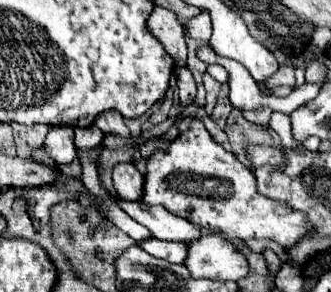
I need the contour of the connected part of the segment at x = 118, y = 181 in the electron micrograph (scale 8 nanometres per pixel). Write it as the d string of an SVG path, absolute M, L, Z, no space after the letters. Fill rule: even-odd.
M116 163L112 169L114 177L114 189L120 199L134 201L142 195L142 185L144 185L144 175L134 167L134 163Z

